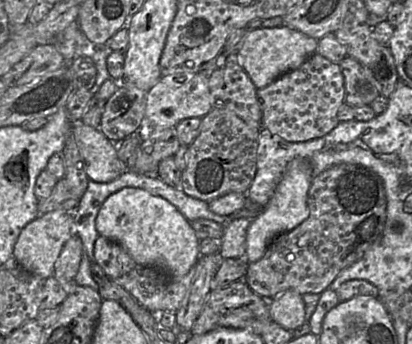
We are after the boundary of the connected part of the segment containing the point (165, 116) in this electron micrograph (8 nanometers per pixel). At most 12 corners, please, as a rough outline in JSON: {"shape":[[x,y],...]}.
{"shape":[[161,77],[147,92],[145,120],[175,127],[211,110],[208,78]]}

